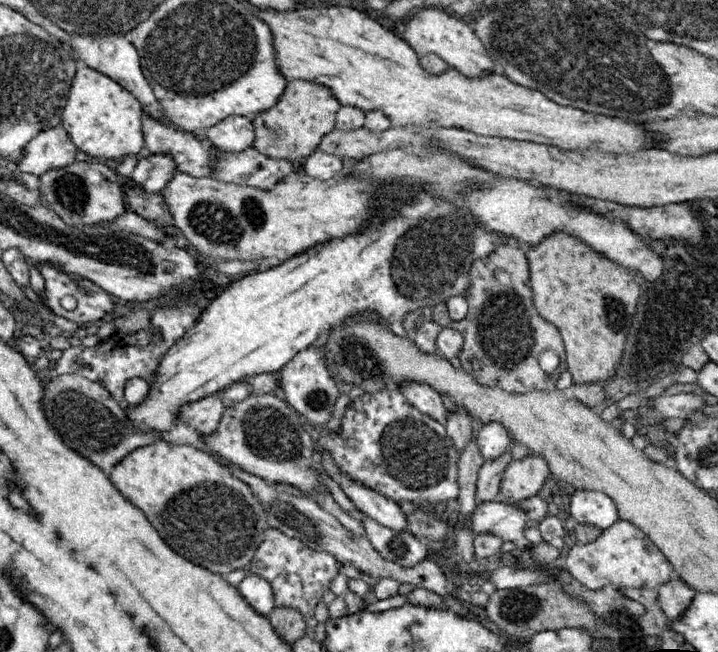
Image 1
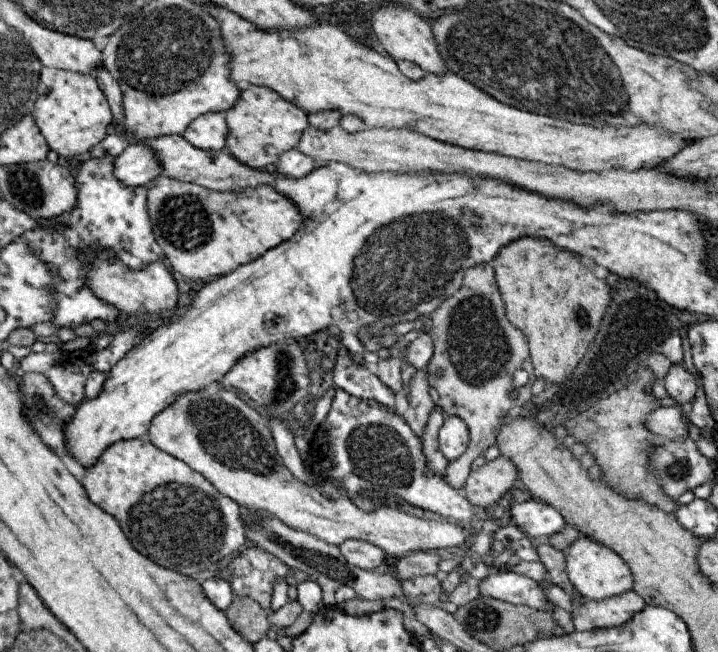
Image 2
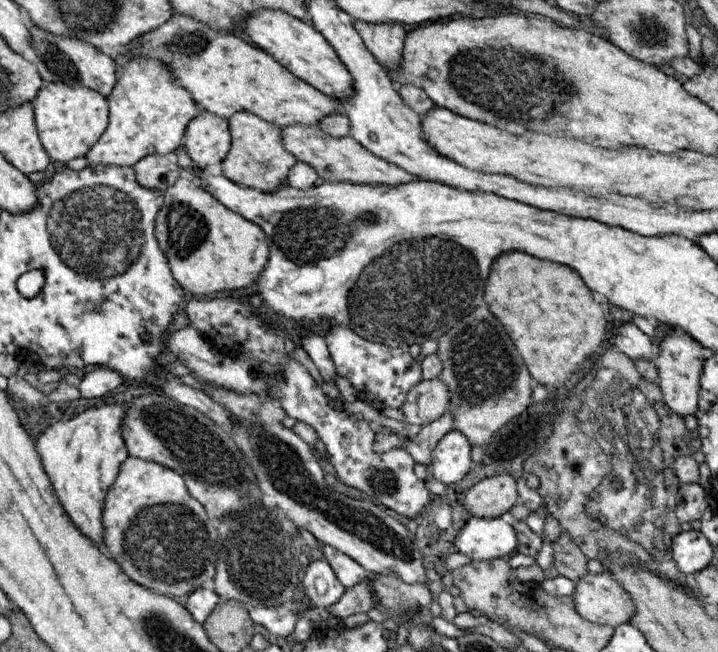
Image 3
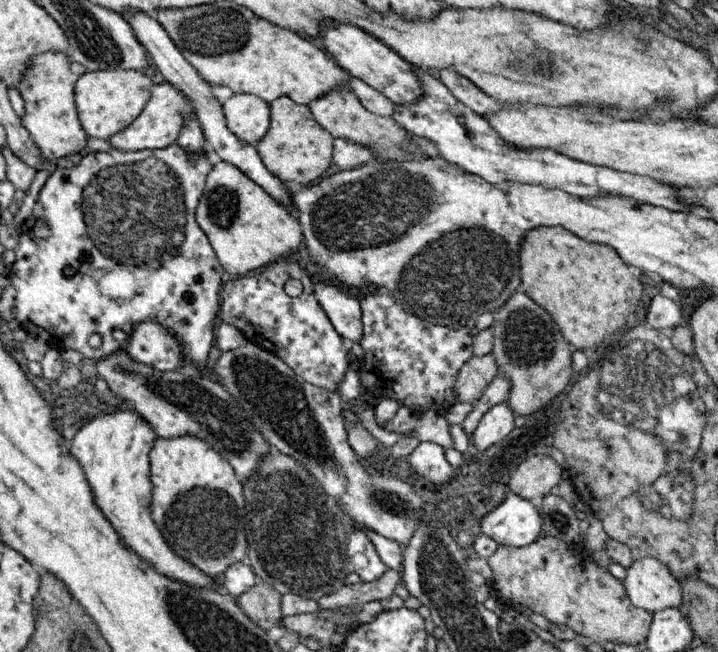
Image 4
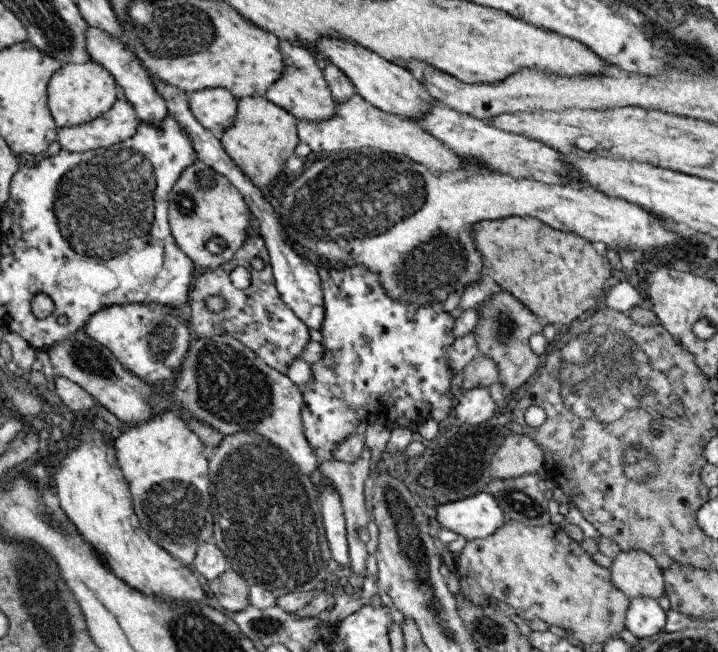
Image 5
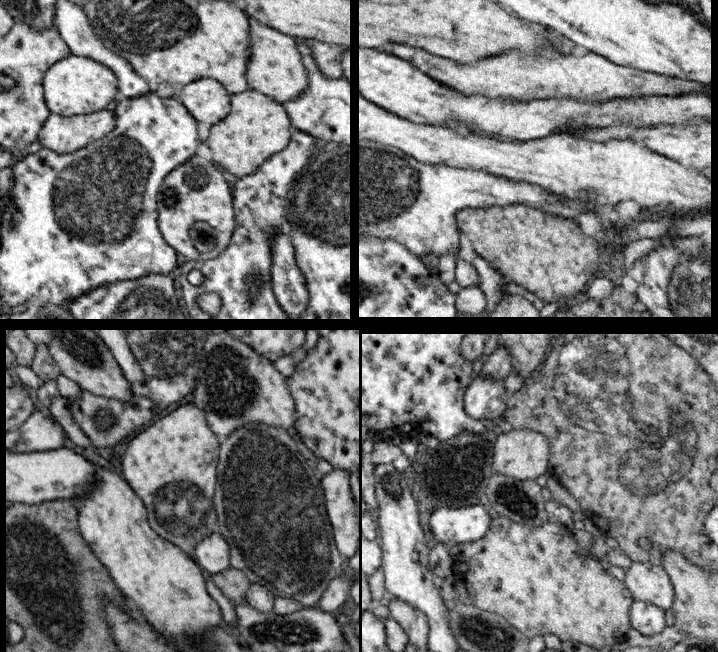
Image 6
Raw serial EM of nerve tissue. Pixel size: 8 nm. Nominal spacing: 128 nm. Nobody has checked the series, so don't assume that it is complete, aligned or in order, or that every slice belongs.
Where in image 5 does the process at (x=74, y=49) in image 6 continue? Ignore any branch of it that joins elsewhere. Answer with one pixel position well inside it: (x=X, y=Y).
(x=134, y=81)

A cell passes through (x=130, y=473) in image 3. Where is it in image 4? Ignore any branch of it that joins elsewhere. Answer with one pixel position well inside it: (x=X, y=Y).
(x=198, y=503)

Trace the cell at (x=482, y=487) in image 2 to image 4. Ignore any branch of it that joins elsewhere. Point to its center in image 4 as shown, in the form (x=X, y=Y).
(x=535, y=478)

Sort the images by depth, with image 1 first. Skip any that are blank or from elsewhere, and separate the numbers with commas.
1, 2, 3, 4, 5, 6

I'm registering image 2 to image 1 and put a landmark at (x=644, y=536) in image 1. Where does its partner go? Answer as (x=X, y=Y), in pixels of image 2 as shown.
(x=603, y=549)

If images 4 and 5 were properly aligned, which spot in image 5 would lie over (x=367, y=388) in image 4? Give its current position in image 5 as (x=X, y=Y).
(x=339, y=381)

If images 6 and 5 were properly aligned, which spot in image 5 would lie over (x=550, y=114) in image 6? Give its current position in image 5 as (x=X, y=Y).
(x=558, y=124)

